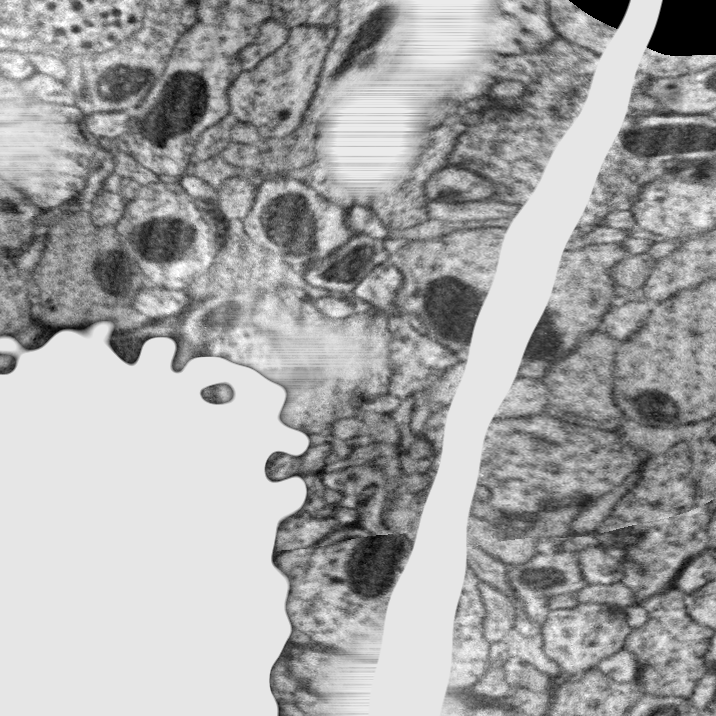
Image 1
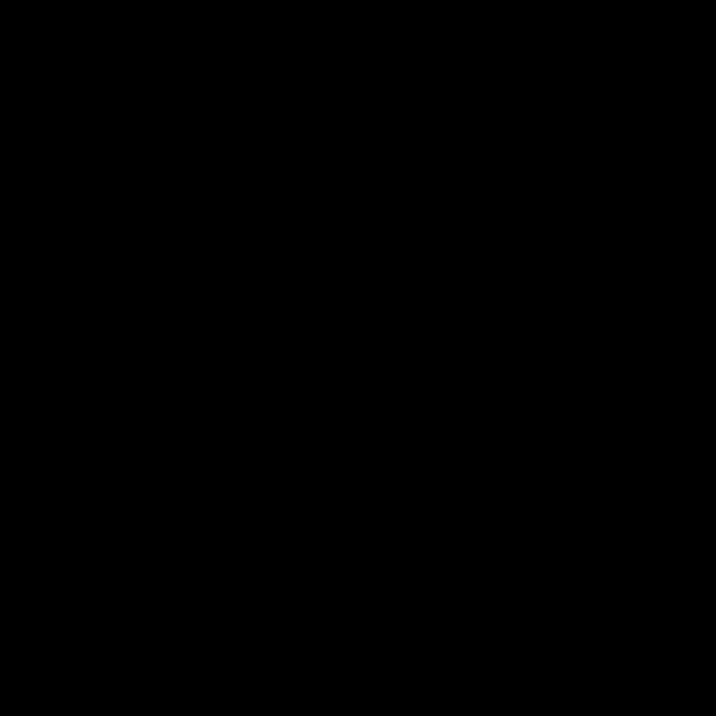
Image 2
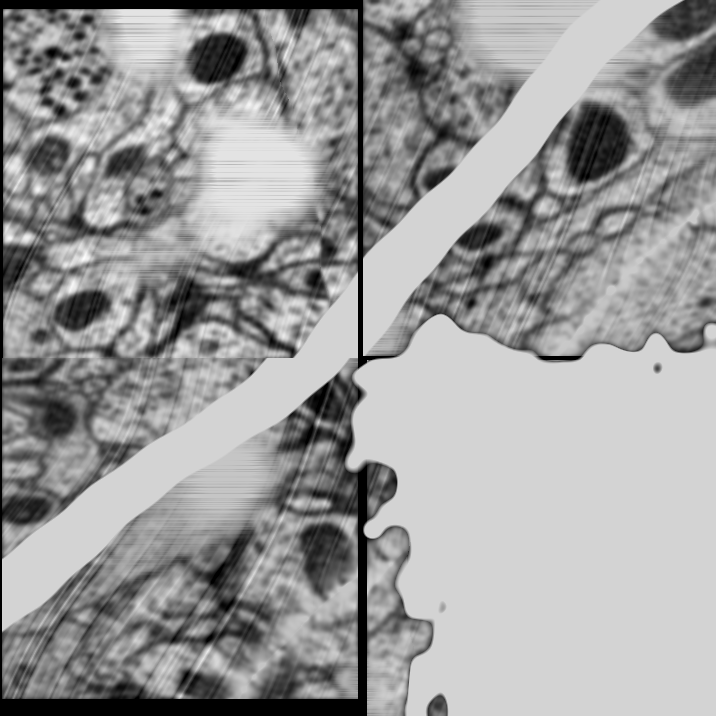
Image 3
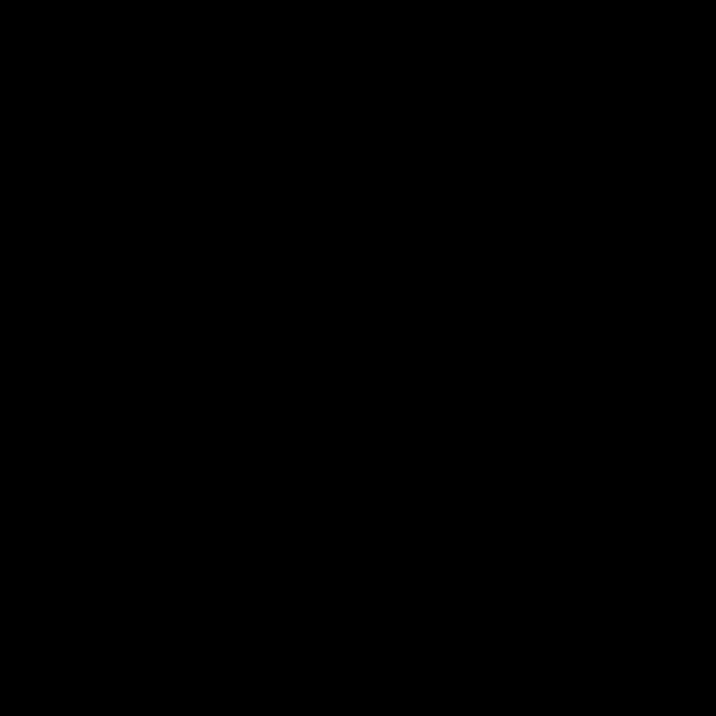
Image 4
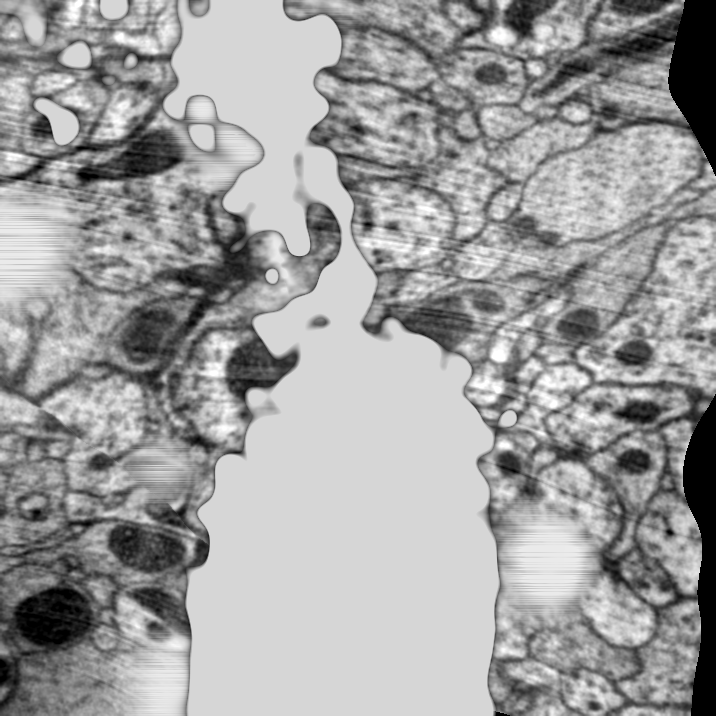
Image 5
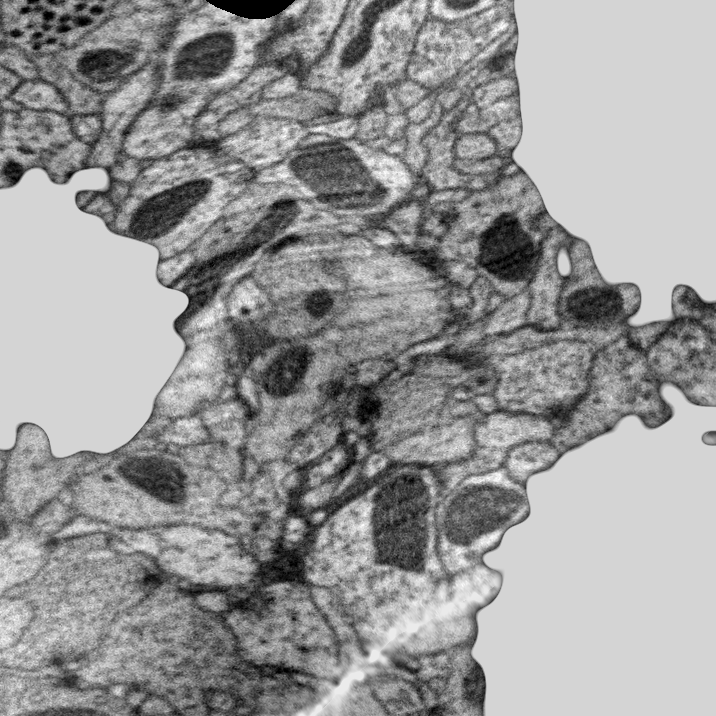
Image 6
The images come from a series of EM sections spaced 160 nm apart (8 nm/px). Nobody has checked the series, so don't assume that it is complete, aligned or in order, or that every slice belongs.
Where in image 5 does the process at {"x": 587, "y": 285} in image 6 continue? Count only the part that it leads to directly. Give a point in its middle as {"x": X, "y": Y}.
{"x": 586, "y": 194}

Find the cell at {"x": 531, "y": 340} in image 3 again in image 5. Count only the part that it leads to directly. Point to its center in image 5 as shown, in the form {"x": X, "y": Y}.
{"x": 505, "y": 201}

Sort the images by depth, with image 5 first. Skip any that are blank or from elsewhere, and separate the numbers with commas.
5, 3, 1, 6

